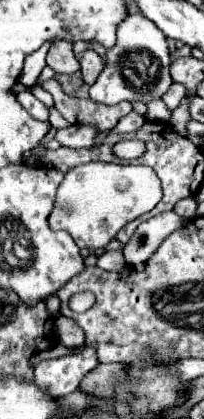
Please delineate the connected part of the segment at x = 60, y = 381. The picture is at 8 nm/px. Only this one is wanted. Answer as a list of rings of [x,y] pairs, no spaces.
[[[84,345],[76,355],[64,355],[58,359],[44,359],[36,365],[34,381],[52,393],[54,397],[64,397],[66,393],[74,393],[80,387],[82,377],[98,367],[96,349]]]

